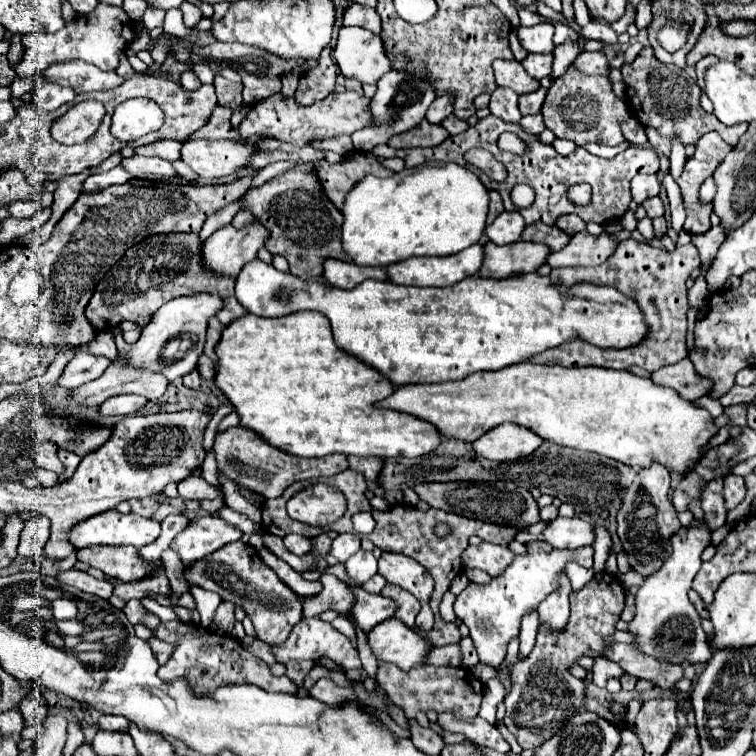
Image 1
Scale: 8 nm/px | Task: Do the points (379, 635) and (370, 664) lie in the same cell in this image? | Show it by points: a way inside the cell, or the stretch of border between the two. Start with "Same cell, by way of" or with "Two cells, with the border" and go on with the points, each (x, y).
Two cells, with the border (367, 633), (367, 645), (370, 646), (372, 654), (374, 654), (374, 656), (376, 656), (376, 658), (380, 661)

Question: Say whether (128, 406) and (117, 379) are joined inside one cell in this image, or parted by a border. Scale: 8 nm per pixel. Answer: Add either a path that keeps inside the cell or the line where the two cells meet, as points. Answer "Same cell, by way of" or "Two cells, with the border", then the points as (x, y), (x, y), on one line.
Two cells, with the border (98, 406), (108, 400), (108, 398), (122, 394), (145, 396), (150, 403)

